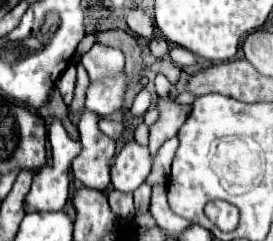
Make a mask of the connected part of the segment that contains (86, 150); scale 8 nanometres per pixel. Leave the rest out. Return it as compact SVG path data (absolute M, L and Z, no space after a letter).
M86 108L80 112L78 130L84 130L84 142L82 154L74 160L72 172L82 186L104 192L110 183L110 158L116 154L116 144L102 134L98 122L98 114L88 112Z

